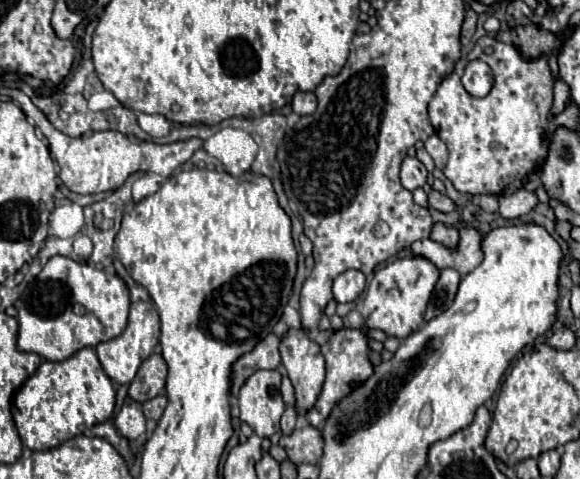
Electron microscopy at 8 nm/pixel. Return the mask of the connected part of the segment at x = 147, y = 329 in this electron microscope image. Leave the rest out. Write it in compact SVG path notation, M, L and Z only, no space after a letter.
M151 301L131 303L127 329L119 337L115 337L107 343L99 343L95 347L95 351L99 351L99 361L111 381L115 381L115 383L131 383L133 381L139 365L153 353L155 345L159 343L159 327L161 327L159 315Z

